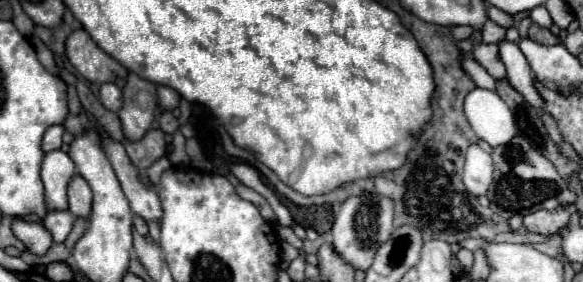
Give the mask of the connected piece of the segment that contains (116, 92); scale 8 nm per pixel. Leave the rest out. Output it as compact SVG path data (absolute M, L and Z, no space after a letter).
M105 83L101 85L101 103L111 109L111 111L119 111L121 109L121 103L123 103L123 95L121 95L121 89L115 85L115 83Z

